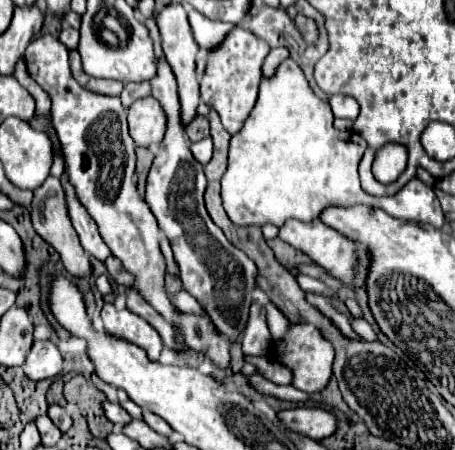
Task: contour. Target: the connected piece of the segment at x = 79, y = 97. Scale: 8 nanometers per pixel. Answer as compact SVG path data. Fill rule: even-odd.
M40 35L34 39L28 45L24 59L32 79L52 99L52 119L66 161L66 177L74 187L78 201L96 221L104 243L110 247L112 255L122 261L122 267L136 277L136 289L140 295L144 295L144 299L148 299L148 303L182 333L186 345L204 353L218 369L228 369L228 339L212 327L212 321L206 315L178 311L164 291L166 261L158 245L160 229L156 217L136 189L136 145L128 133L126 109L122 107L120 97L98 95L78 85L68 67L68 49L52 35Z

